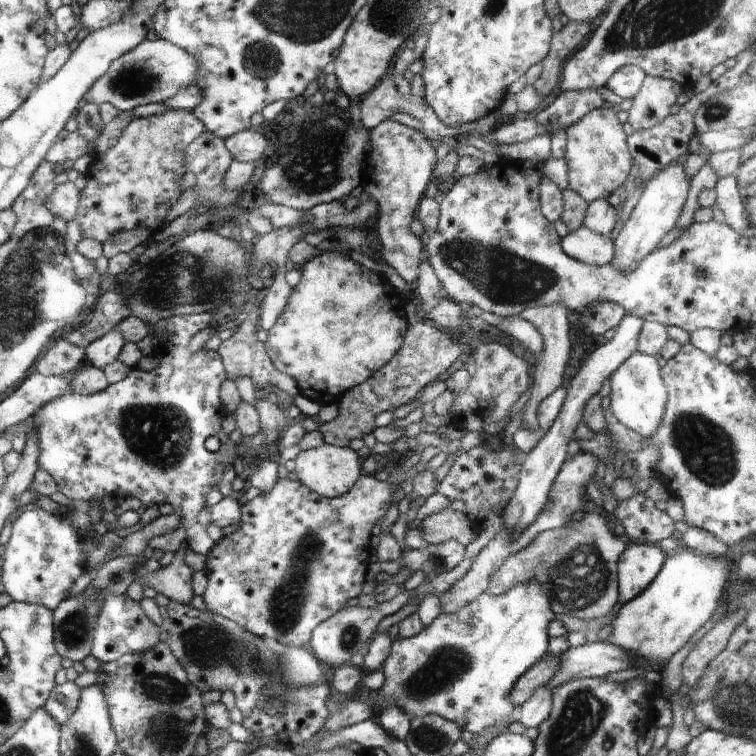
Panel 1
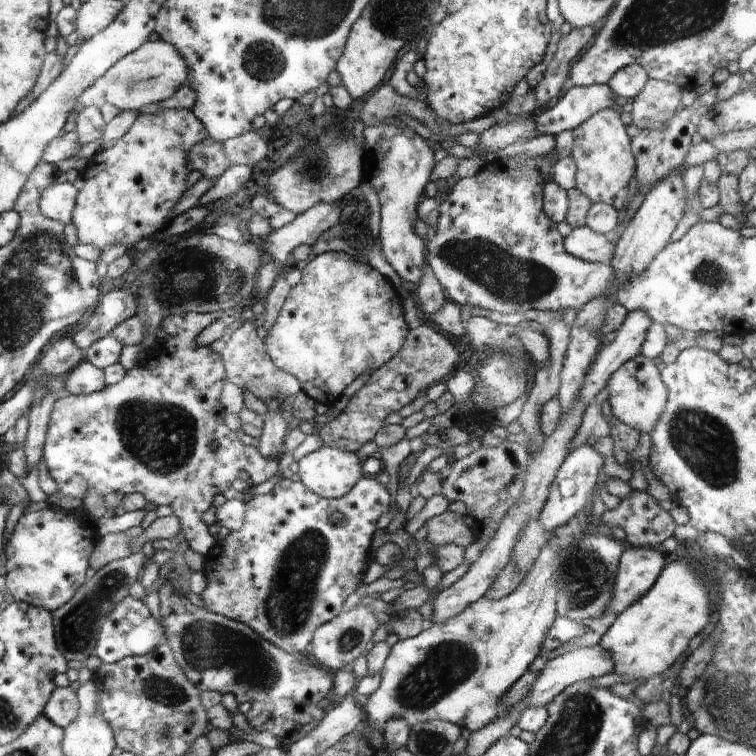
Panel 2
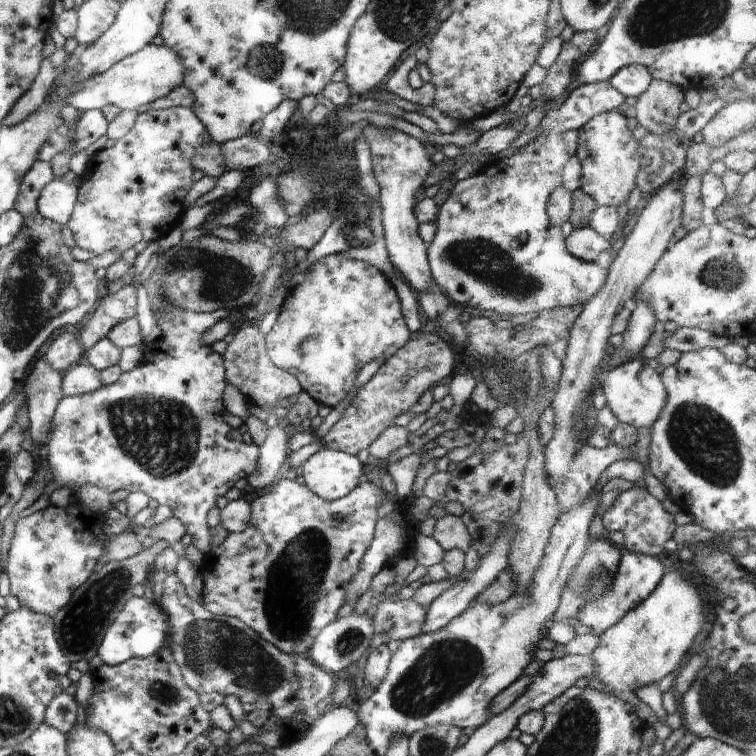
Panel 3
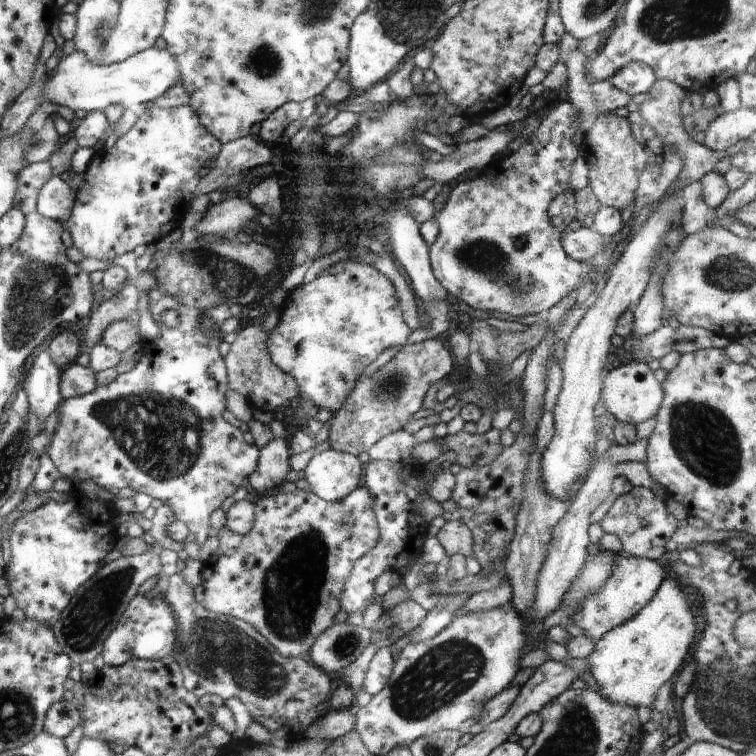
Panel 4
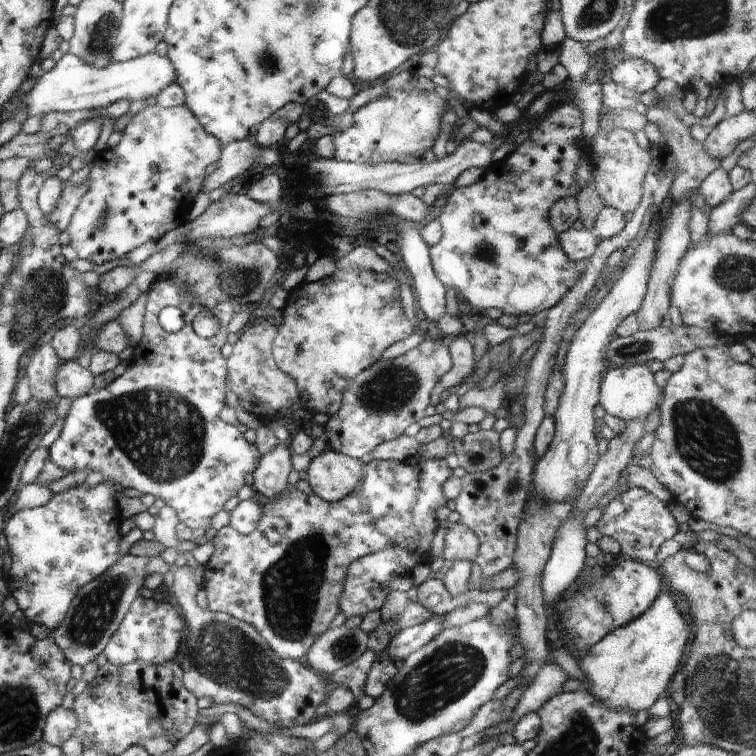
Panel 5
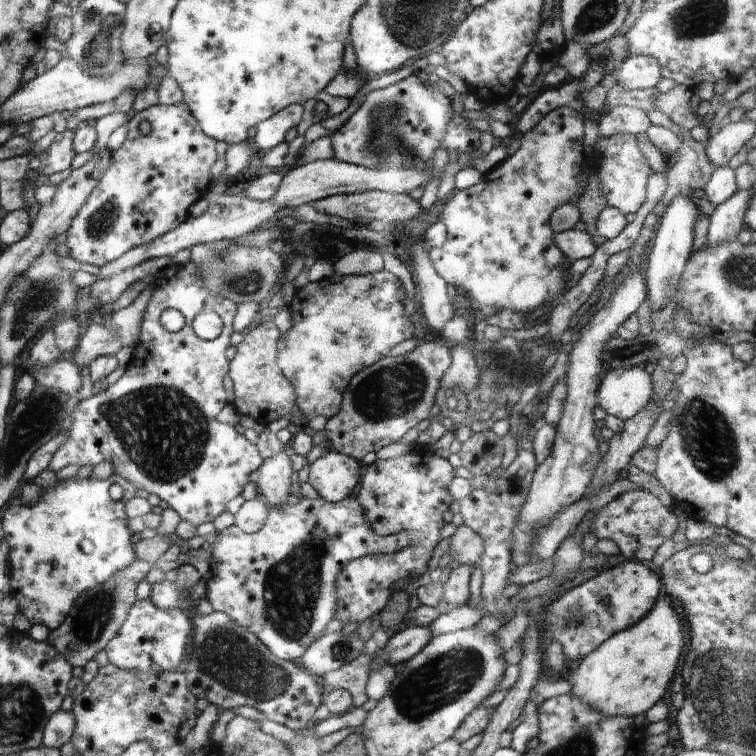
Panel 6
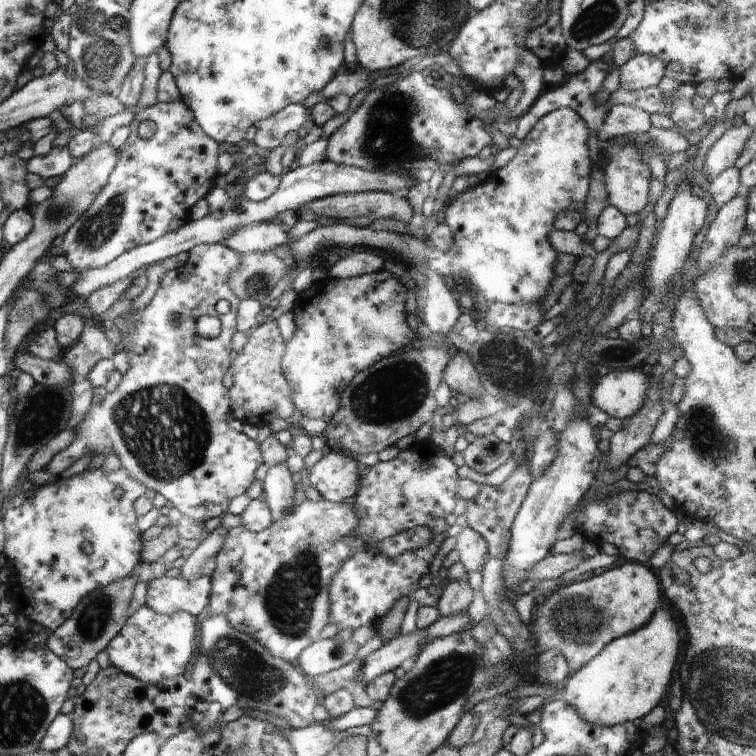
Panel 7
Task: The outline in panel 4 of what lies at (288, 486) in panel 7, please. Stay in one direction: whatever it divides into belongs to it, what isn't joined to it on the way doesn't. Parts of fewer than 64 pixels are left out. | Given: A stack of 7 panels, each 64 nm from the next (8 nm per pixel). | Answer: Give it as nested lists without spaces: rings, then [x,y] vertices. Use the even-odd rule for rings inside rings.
[[[273,437],[260,449],[256,470],[249,476],[250,486],[256,492],[277,490],[291,470],[287,439]]]

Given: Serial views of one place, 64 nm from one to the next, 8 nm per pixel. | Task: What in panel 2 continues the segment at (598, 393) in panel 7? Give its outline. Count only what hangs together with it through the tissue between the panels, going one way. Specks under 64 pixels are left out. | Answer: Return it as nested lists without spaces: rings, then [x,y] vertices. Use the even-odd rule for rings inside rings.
[[[641,352],[622,364],[606,382],[607,400],[610,402],[612,414],[620,422],[631,426],[640,433],[651,433],[665,409],[667,388],[660,372],[657,363],[646,358]]]

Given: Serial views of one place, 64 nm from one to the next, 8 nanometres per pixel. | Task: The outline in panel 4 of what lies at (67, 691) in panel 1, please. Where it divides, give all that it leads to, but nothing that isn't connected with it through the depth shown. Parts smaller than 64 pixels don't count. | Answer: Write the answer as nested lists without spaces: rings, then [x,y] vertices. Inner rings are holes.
[[[62,699],[52,704],[46,713],[43,729],[44,732],[62,740],[80,724],[80,721],[80,712],[76,709],[75,702],[66,702]]]

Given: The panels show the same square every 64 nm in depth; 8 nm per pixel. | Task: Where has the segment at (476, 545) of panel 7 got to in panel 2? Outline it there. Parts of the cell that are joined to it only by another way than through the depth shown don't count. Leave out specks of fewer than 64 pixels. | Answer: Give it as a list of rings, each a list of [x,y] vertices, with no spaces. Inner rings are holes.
[[[455,512],[444,513],[430,518],[426,523],[426,539],[436,546],[457,544],[466,548],[475,539],[465,523],[465,517]]]

